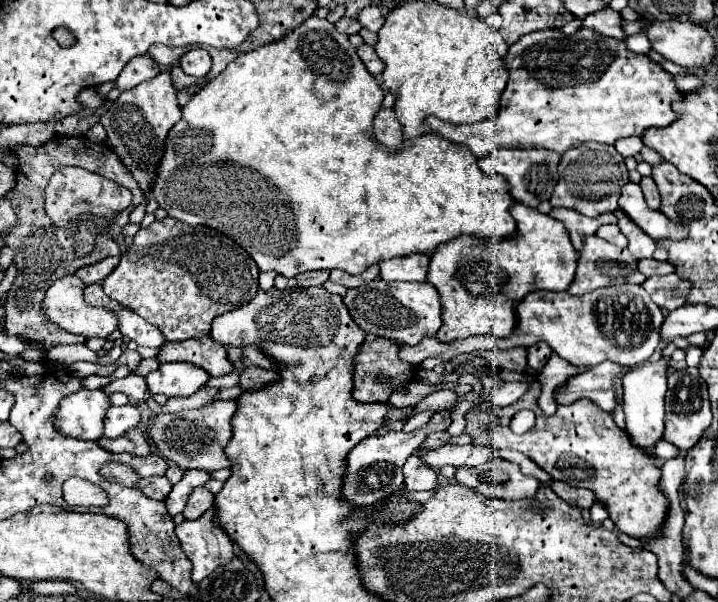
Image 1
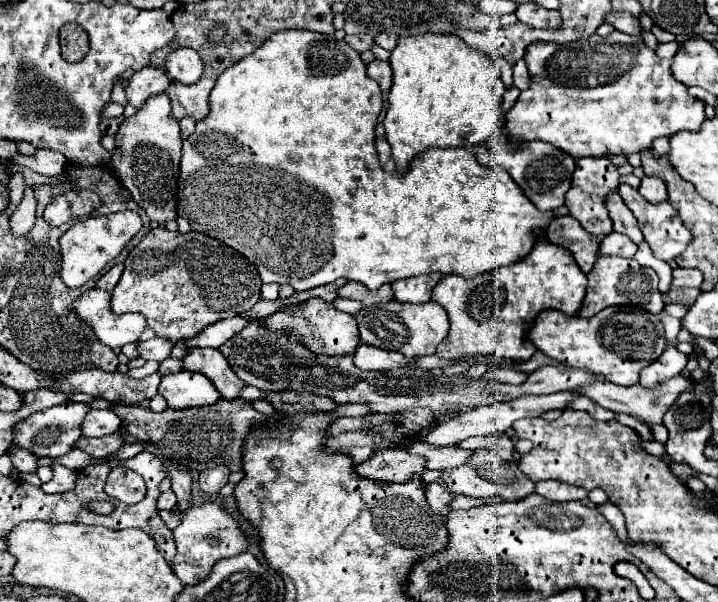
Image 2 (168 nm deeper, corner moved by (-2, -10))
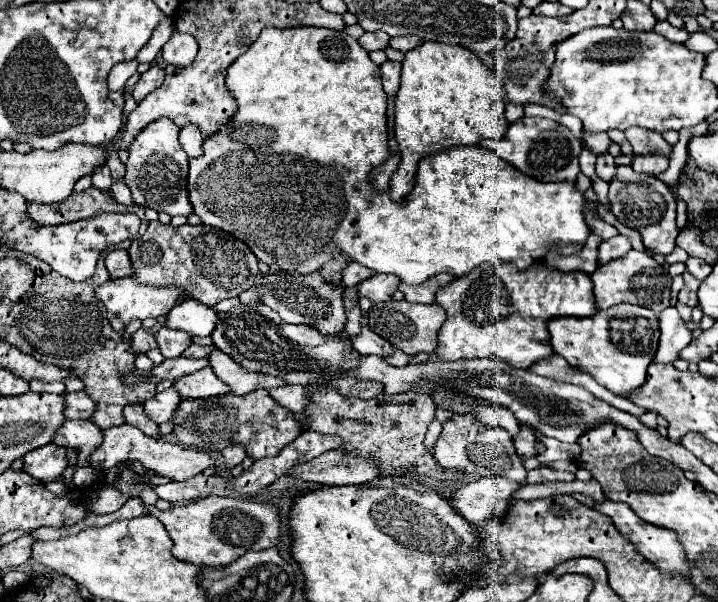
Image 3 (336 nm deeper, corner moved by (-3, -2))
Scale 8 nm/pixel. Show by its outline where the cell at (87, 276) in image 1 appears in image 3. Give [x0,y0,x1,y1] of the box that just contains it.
[105,249,133,279]

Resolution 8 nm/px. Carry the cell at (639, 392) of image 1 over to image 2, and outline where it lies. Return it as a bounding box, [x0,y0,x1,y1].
[640,347,686,387]

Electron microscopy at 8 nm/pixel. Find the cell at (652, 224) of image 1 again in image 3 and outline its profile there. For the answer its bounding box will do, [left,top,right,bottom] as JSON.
[607,167,679,255]

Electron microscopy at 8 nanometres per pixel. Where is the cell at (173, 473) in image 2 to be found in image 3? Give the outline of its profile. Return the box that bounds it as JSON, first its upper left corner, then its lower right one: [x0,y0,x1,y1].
[89,423,215,481]

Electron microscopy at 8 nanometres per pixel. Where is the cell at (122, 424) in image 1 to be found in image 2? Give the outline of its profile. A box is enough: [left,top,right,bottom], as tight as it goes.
[82,411,124,437]

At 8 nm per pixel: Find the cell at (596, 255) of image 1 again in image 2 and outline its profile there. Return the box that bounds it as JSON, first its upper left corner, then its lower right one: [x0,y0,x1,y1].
[578,255,664,317]

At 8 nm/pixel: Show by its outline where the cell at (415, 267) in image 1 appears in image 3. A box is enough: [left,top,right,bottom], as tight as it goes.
[399,273,455,303]

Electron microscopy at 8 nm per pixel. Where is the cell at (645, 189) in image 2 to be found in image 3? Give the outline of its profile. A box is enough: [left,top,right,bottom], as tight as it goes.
[631,155,669,175]

